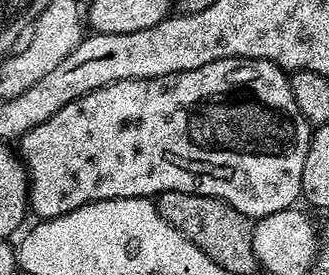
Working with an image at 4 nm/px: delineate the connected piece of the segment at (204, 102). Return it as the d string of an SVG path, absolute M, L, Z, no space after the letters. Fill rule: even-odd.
M222 59L209 65L201 65L201 69L189 69L156 79L117 81L90 91L77 101L69 101L69 105L57 109L57 113L53 113L49 121L24 133L22 139L18 140L17 151L27 169L29 207L34 214L35 211L39 214L40 220L56 219L73 209L83 207L86 203L96 203L98 199L141 199L158 197L166 191L184 191L224 199L226 203L233 205L233 209L237 209L237 213L254 221L263 219L269 213L290 211L300 202L301 169L305 169L305 153L309 153L312 130L301 109L297 109L297 101L293 101L291 81L288 72L282 67L264 59Z

